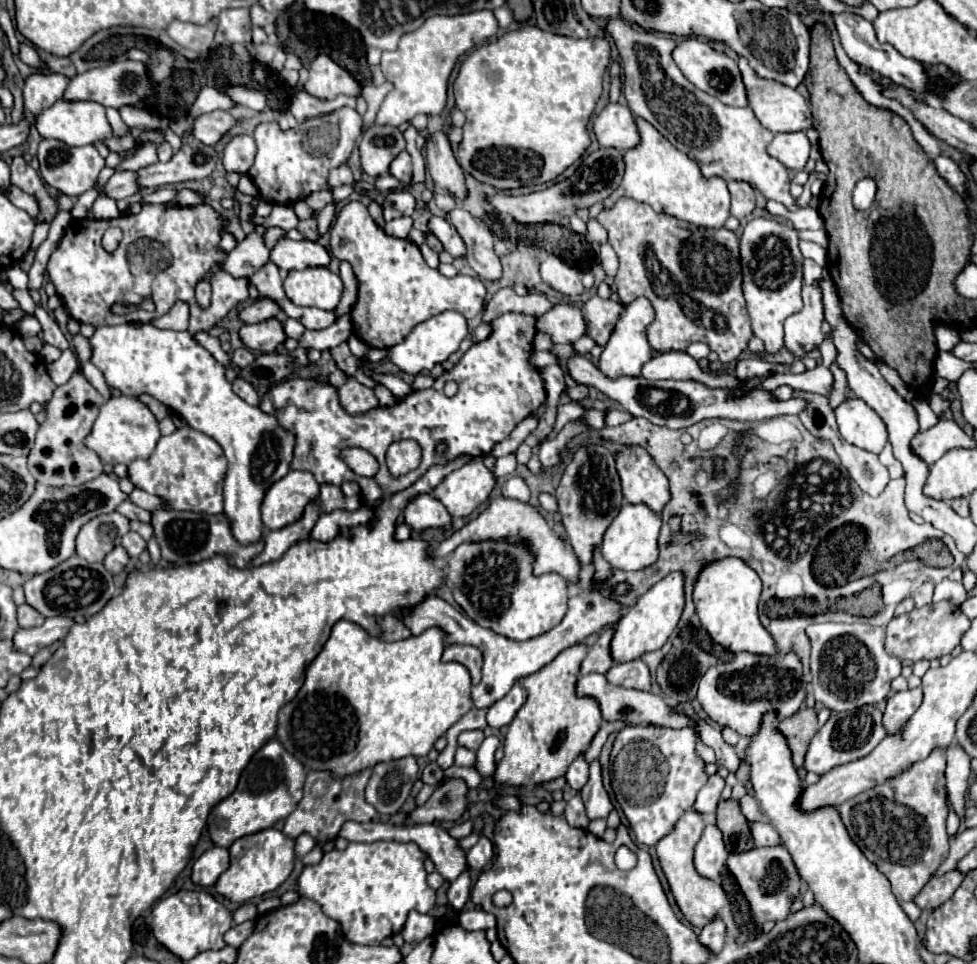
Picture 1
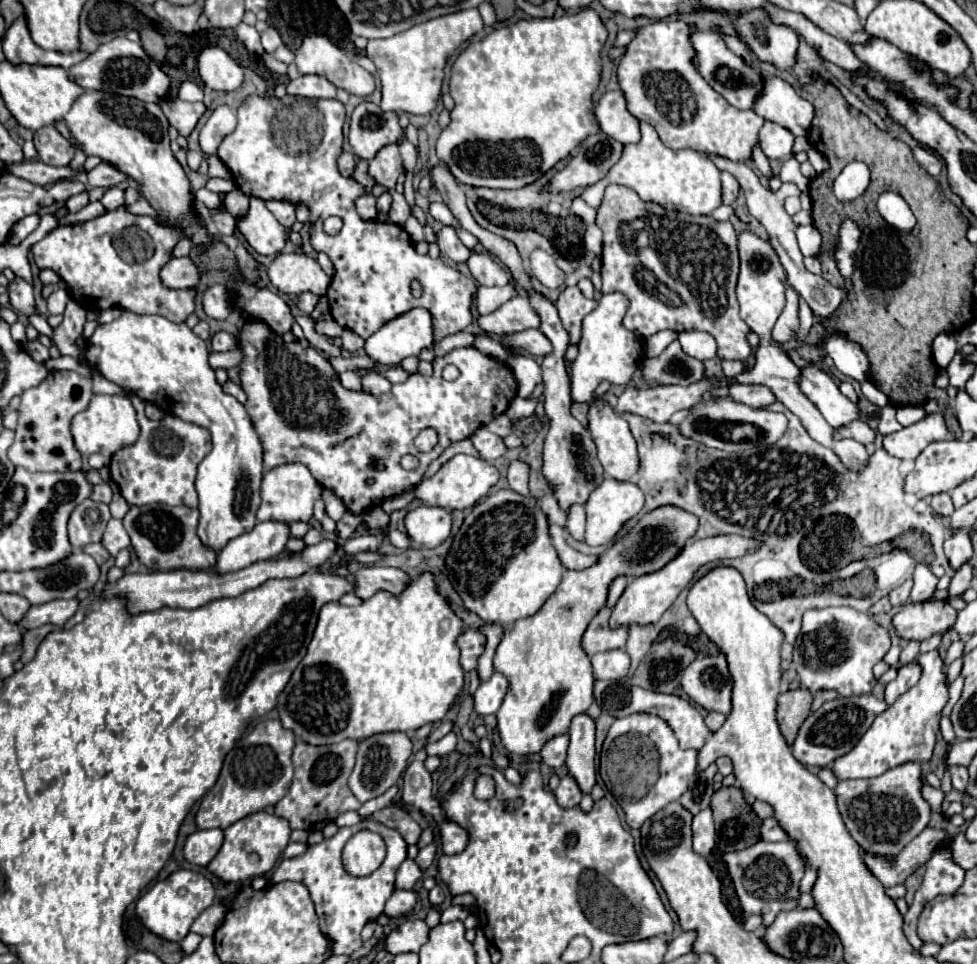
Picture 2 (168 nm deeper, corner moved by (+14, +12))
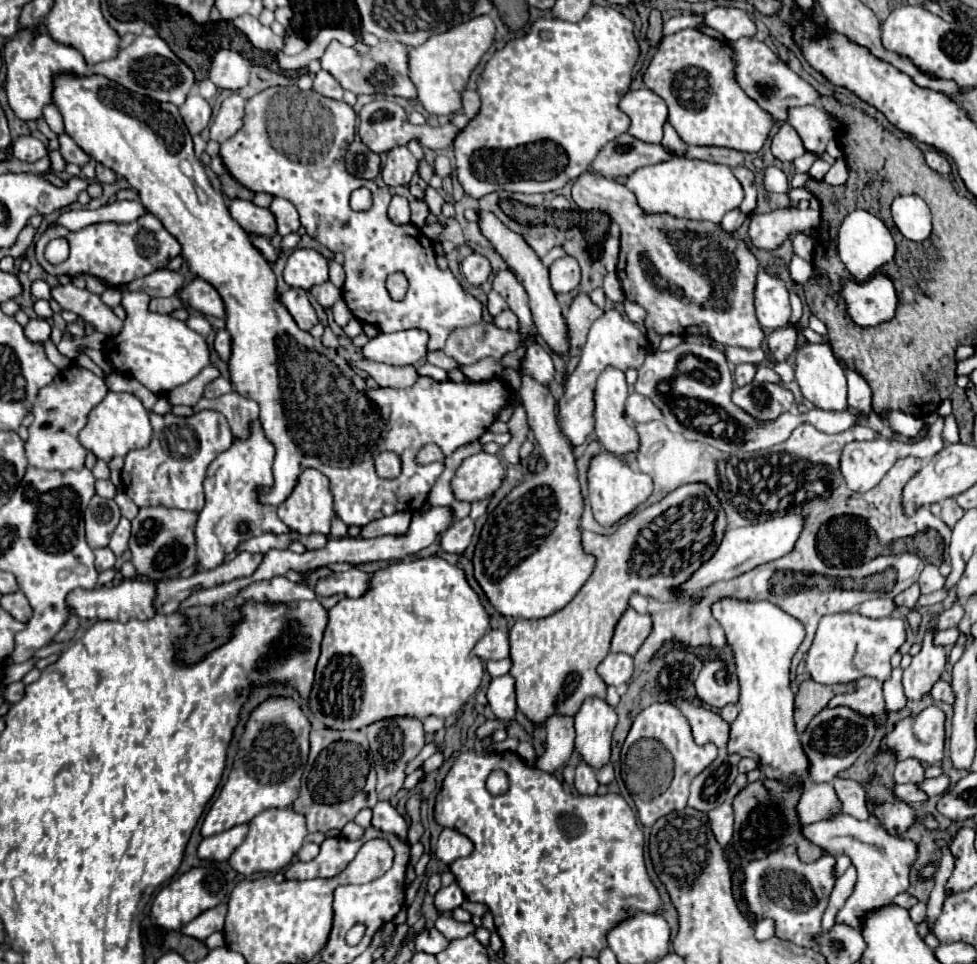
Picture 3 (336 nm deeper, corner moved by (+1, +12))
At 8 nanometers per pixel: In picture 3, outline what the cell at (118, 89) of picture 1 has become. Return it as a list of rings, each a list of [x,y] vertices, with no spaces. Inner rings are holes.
[[[137,36],[133,44],[121,50],[115,58],[91,66],[91,74],[101,74],[131,92],[149,96],[159,102],[171,102],[175,106],[181,106],[185,102],[189,90],[195,84],[195,76],[191,68],[185,66],[159,36],[153,36],[153,38]]]

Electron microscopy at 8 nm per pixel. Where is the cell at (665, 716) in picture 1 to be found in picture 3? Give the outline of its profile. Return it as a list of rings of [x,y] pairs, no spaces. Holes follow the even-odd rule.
[[[687,700],[679,702],[677,706],[679,706],[681,714],[687,718],[697,744],[703,746],[703,744],[711,742],[719,750],[725,748],[725,744],[729,740],[729,724],[725,724],[725,720],[721,720],[721,716],[715,710],[693,706]]]

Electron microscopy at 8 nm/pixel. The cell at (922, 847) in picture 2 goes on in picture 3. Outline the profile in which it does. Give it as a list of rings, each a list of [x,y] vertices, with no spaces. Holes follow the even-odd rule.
[[[839,814],[833,820],[825,822],[813,822],[801,826],[803,838],[807,838],[811,844],[823,848],[829,856],[847,854],[851,858],[851,864],[857,868],[857,884],[853,894],[847,898],[845,906],[837,912],[837,922],[845,922],[853,928],[859,928],[861,914],[879,906],[885,906],[893,902],[893,898],[909,888],[909,872],[913,862],[919,856],[919,846],[913,840],[905,838],[893,838],[889,836],[877,820],[869,818],[865,822],[849,816]]]

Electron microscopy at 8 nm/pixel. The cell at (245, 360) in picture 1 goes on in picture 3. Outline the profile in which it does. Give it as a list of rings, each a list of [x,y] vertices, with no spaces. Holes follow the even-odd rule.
[[[219,330],[215,336],[215,350],[219,354],[221,360],[229,360],[231,358],[231,336],[227,330]]]

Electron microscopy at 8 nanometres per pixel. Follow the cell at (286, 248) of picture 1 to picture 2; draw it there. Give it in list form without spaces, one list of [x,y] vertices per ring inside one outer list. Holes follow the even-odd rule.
[[[250,198],[250,208],[236,220],[236,226],[258,254],[278,254],[286,244],[286,230],[276,222],[266,202],[260,198]]]

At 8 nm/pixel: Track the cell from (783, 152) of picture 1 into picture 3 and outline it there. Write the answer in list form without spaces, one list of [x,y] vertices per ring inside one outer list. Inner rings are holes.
[[[785,122],[779,128],[779,132],[773,136],[771,152],[773,152],[775,158],[779,158],[783,162],[793,162],[795,158],[805,154],[805,146],[803,146],[799,134]]]

